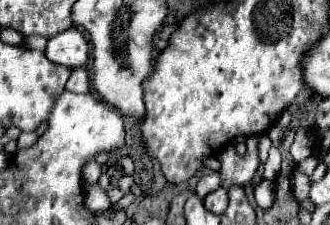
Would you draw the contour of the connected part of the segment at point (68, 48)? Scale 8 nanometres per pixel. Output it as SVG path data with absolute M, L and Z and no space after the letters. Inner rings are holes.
M71 27L47 41L45 55L49 61L67 65L69 69L83 67L89 59L89 43L79 29Z

